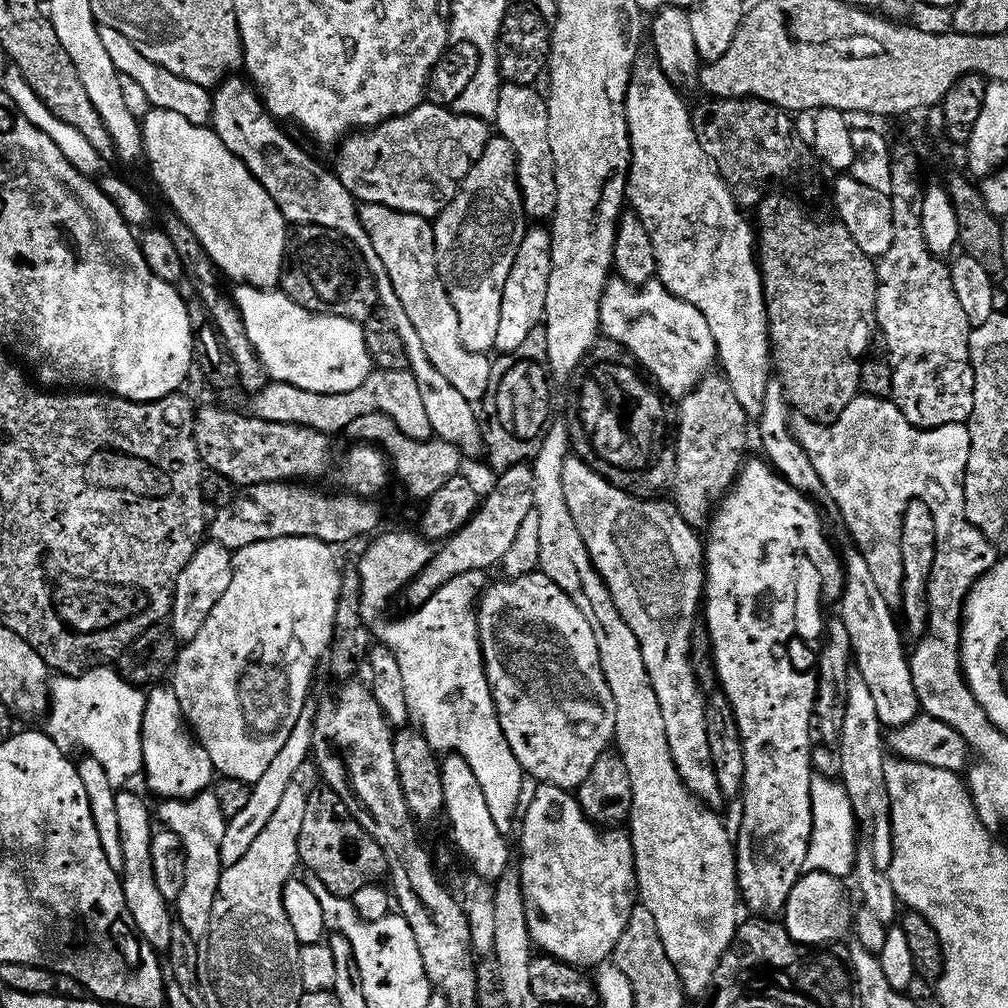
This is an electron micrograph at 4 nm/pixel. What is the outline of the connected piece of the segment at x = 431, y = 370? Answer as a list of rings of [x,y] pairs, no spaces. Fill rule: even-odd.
[[[228,77],[220,87],[215,89],[213,93],[213,112],[211,119],[211,127],[222,140],[222,144],[235,157],[247,166],[252,177],[259,182],[263,189],[273,198],[275,205],[278,206],[283,214],[285,221],[289,225],[295,226],[320,226],[324,230],[340,234],[345,241],[348,241],[359,254],[364,264],[370,270],[376,282],[376,292],[379,294],[379,305],[387,312],[387,319],[392,321],[395,329],[398,330],[399,338],[401,338],[403,345],[406,348],[409,371],[418,382],[418,390],[421,391],[422,402],[425,403],[426,414],[429,415],[430,426],[433,435],[447,444],[454,445],[460,450],[461,455],[465,458],[482,458],[484,454],[484,438],[481,433],[481,421],[475,407],[464,398],[454,386],[450,385],[437,368],[427,357],[426,350],[423,349],[422,338],[418,335],[418,330],[415,329],[414,324],[407,317],[406,310],[403,309],[402,302],[398,299],[398,292],[394,288],[393,282],[390,281],[389,271],[383,265],[382,258],[379,257],[378,252],[374,249],[374,244],[370,240],[369,234],[366,233],[365,227],[362,226],[360,218],[359,203],[353,198],[345,186],[342,185],[340,178],[337,175],[318,174],[314,169],[304,166],[303,162],[307,160],[307,154],[294,142],[286,133],[282,132],[278,127],[277,121],[268,115],[267,109],[261,97],[255,92],[255,89],[245,80],[240,80],[241,77]]]

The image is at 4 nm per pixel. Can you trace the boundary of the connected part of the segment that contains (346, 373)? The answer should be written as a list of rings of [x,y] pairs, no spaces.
[[[237,285],[232,292],[236,308],[243,318],[247,337],[259,354],[267,377],[279,384],[292,385],[310,393],[350,393],[364,384],[372,375],[374,365],[366,350],[363,327],[355,320],[322,316],[304,307],[298,306],[290,297],[280,290],[254,288],[248,285]]]

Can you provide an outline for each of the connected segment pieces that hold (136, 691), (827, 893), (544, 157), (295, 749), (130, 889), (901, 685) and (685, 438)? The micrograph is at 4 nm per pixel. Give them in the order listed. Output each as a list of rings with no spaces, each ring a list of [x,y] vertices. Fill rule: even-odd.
[[[111,667],[93,668],[83,676],[57,675],[50,684],[46,731],[64,752],[77,748],[84,752],[80,754],[96,760],[113,788],[120,790],[131,785],[128,783],[139,777],[144,767],[145,710],[145,693]]]
[[[805,871],[794,886],[782,913],[783,926],[793,943],[808,950],[820,950],[834,945],[832,943],[842,939],[847,932],[849,935],[854,924],[854,908],[848,905],[844,884],[841,877],[831,876],[829,872]]]
[[[505,83],[500,89],[494,128],[500,131],[497,133],[502,139],[510,142],[516,155],[516,181],[524,203],[524,216],[532,222],[548,222],[556,215],[558,206],[556,167],[550,150],[548,106],[545,97],[539,96],[536,90],[526,84]]]
[[[306,706],[299,716],[298,722],[291,732],[291,737],[287,739],[286,746],[282,752],[276,756],[266,774],[256,782],[252,787],[249,805],[241,814],[230,820],[227,826],[226,835],[222,842],[222,864],[225,869],[233,868],[238,862],[246,856],[246,851],[250,850],[258,834],[263,832],[266,825],[277,813],[279,803],[282,802],[283,795],[289,789],[289,786],[295,783],[299,777],[298,772],[305,764],[314,744],[314,718],[316,714],[312,707]]]
[[[120,790],[116,793],[118,802],[118,827],[122,830],[122,858],[124,859],[124,893],[126,906],[134,918],[134,926],[140,931],[140,937],[152,947],[157,954],[168,954],[171,950],[171,938],[174,935],[174,912],[168,901],[158,890],[158,882],[154,878],[154,862],[152,861],[152,838],[154,816],[148,813],[144,800],[132,790]]]
[[[854,546],[842,552],[844,591],[840,604],[839,619],[850,630],[850,642],[854,653],[854,664],[858,675],[864,679],[878,706],[878,718],[885,729],[893,730],[914,722],[921,715],[920,699],[914,690],[914,678],[909,653],[904,653],[904,640],[898,616],[893,605],[886,602],[874,574],[870,574],[870,562]],[[900,632],[901,636],[900,637]],[[860,667],[860,668],[859,668]]]
[[[723,375],[706,376],[683,400],[679,401],[680,437],[676,440],[675,511],[689,529],[707,529],[714,516],[714,505],[723,501],[740,478],[748,452],[748,427],[746,410]]]

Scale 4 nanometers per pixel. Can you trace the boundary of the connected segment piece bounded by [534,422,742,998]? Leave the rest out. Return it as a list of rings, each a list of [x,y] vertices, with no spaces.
[[[567,423],[555,424],[547,429],[542,440],[542,452],[534,461],[535,511],[540,519],[538,538],[542,542],[540,572],[550,577],[572,599],[574,606],[578,606],[578,610],[586,614],[586,622],[590,622],[590,630],[594,630],[594,638],[598,638],[602,670],[606,674],[606,680],[610,682],[610,690],[614,694],[618,710],[614,744],[617,749],[620,747],[618,755],[625,762],[633,787],[630,835],[632,849],[636,854],[638,900],[646,910],[650,910],[650,914],[654,914],[654,922],[658,922],[656,935],[659,936],[662,946],[666,946],[666,954],[681,976],[685,993],[692,998],[700,995],[703,997],[711,989],[720,960],[727,955],[742,920],[742,897],[736,875],[738,852],[734,847],[733,837],[732,840],[728,837],[723,822],[712,813],[715,811],[694,796],[680,777],[674,754],[670,750],[670,738],[666,734],[664,705],[658,702],[658,694],[654,694],[654,686],[650,682],[638,638],[622,618],[606,582],[596,572],[586,550],[586,542],[582,542],[582,534],[578,534],[578,526],[568,509],[564,493],[564,466],[570,459],[570,429]]]

